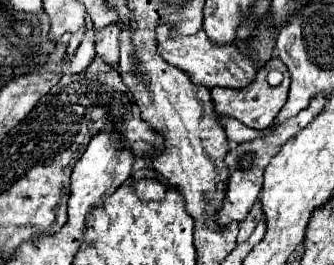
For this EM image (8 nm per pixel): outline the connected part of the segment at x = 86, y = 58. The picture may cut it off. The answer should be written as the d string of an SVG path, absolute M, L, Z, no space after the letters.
M86 19L84 39L82 39L76 55L72 57L70 73L84 73L92 65L94 57L96 57L96 51L94 51L94 27L90 25L90 19Z

